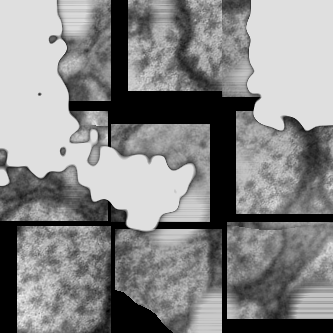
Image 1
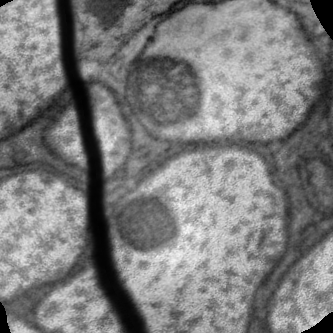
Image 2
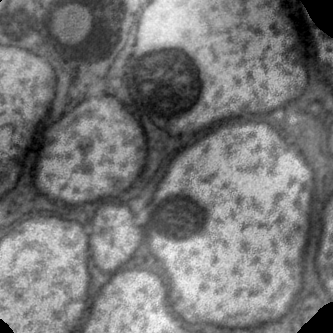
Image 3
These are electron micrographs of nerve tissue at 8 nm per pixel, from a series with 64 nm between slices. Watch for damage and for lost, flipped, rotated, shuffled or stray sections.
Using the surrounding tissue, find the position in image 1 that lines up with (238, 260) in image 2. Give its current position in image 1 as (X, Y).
(84, 239)

